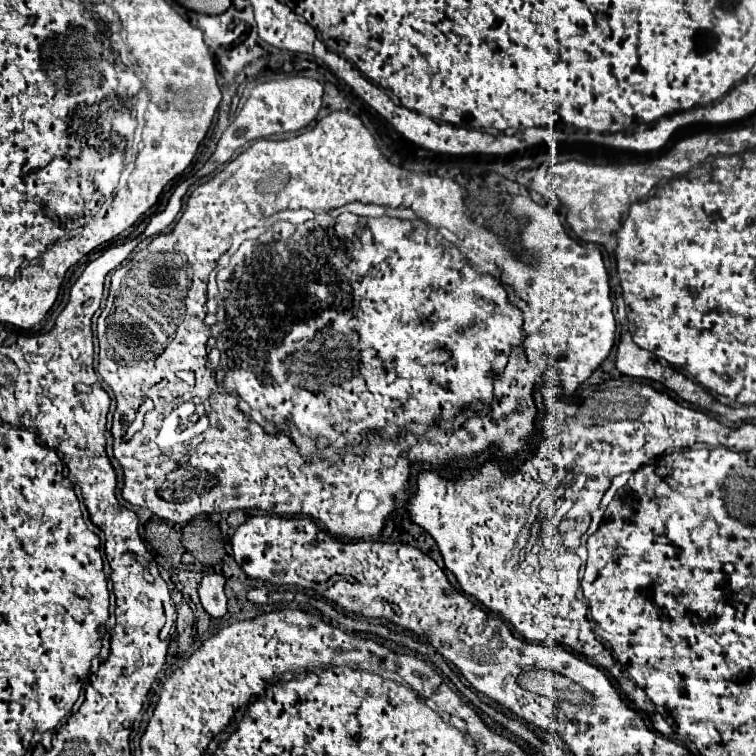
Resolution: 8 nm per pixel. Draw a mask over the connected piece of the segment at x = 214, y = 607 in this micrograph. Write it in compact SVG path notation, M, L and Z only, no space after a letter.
M206 574L198 586L200 602L212 618L222 618L226 614L226 596L224 596L226 578L222 574Z

